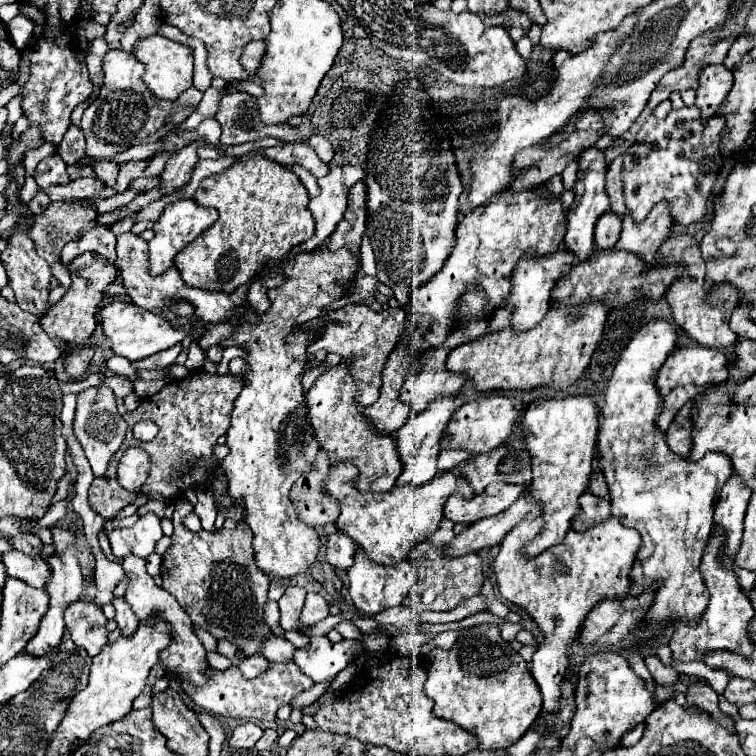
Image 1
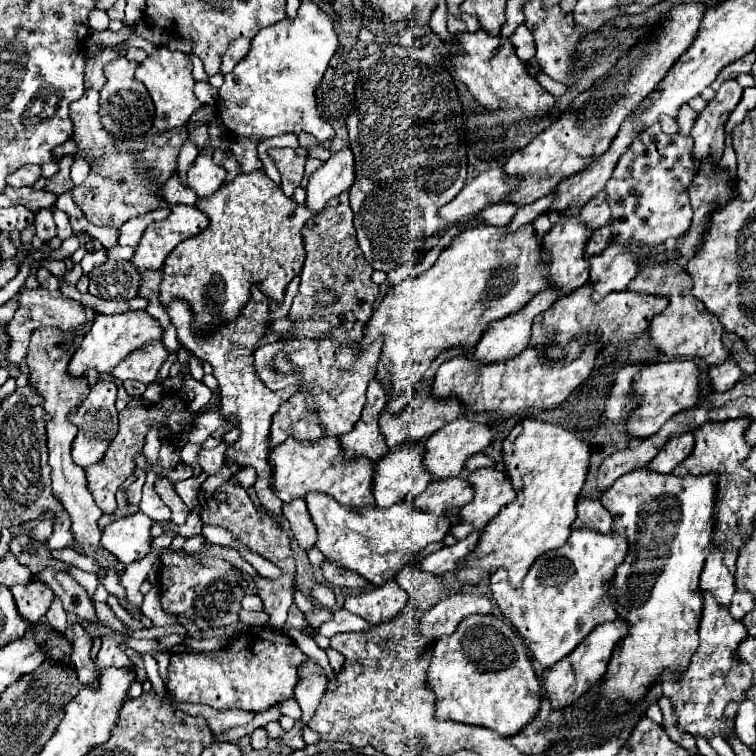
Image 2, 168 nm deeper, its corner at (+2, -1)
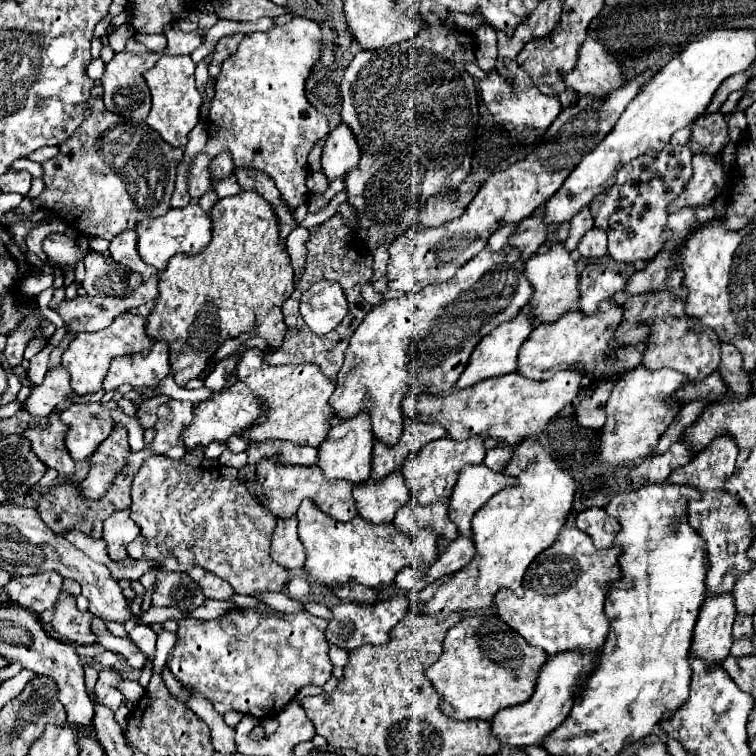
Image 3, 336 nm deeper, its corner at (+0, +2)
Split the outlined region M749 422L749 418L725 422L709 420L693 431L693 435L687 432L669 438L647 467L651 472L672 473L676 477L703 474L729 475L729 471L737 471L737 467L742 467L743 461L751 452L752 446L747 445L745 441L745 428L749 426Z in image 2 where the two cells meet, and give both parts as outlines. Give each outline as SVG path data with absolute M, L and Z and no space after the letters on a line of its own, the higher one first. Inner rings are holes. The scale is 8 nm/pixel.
M739 418L725 422L709 420L704 423L692 432L695 446L691 455L675 466L672 475L676 477L703 474L729 475L729 471L737 471L737 467L742 467L743 461L752 449L752 446L747 445L745 441L745 428L749 426L749 422L749 418Z
M683 433L669 438L654 459L647 464L649 471L661 474L672 473L679 463L691 455L695 439L691 433Z

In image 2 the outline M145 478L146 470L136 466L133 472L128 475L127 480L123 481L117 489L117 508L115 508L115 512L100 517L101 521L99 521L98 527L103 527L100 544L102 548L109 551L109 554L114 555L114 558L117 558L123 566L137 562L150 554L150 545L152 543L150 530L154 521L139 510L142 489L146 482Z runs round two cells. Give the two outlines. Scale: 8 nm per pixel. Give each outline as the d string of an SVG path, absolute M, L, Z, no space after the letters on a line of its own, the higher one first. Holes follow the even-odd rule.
M136 466L133 472L128 475L127 480L123 481L117 489L115 512L100 517L101 521L99 521L98 527L106 527L113 520L125 517L125 515L132 515L139 510L142 489L146 482L145 478L146 470Z
M141 510L125 515L103 527L101 546L114 555L123 566L150 554L151 526L154 521Z

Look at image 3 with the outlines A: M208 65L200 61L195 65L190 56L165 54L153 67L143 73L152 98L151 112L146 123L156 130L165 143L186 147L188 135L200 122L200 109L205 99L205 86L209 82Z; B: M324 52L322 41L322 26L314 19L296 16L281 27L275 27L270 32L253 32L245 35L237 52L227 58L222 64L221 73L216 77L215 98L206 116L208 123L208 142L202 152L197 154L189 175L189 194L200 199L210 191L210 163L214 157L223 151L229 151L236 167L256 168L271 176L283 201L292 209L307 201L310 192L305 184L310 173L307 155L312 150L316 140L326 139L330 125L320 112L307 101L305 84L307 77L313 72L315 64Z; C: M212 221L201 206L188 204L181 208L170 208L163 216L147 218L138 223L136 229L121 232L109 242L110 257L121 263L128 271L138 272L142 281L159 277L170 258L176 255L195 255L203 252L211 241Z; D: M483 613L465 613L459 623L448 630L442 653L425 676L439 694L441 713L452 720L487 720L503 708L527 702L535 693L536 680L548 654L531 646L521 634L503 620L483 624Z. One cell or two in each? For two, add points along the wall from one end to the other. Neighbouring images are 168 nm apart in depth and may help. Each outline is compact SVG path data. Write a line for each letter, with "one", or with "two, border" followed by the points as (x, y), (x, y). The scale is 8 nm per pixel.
A: two, border (196, 65), (193, 70), (195, 86), (204, 98)
B: one
C: two, border (136, 229), (136, 249), (138, 254), (144, 261), (160, 272)
D: one

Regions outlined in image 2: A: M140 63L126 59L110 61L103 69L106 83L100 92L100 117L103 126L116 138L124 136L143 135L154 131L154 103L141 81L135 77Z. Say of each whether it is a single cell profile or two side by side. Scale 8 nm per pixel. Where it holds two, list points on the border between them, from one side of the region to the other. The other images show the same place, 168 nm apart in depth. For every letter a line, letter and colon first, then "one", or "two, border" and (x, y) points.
A: one

